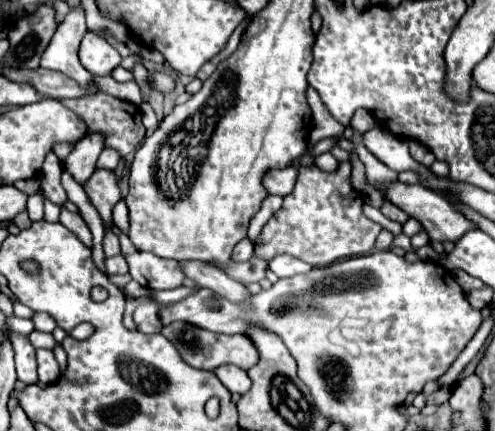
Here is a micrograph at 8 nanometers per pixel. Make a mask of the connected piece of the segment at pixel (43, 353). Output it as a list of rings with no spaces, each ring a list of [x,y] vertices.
[[[38,349],[36,357],[38,357],[38,379],[40,379],[40,383],[44,383],[44,385],[54,383],[60,377],[60,367],[58,367],[54,353],[50,349]]]

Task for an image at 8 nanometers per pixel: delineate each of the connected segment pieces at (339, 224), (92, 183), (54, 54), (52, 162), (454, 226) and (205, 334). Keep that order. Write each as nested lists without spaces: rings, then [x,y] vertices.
[[[342,161],[336,171],[326,173],[312,167],[300,167],[294,191],[284,197],[282,209],[264,225],[256,237],[254,255],[274,259],[276,255],[298,257],[312,267],[326,267],[344,257],[364,255],[374,247],[382,226],[362,213],[364,195],[350,185],[350,163]]]
[[[96,171],[84,185],[88,197],[92,197],[92,205],[98,209],[104,225],[112,223],[112,207],[120,201],[120,187],[112,171]]]
[[[82,3],[78,7],[70,7],[68,15],[58,25],[58,31],[54,33],[50,45],[46,47],[40,67],[60,71],[60,73],[68,75],[70,79],[74,79],[82,89],[88,89],[92,75],[78,61],[80,39],[82,39],[84,31],[88,29],[84,17],[86,17],[86,11],[84,11]]]
[[[50,151],[44,159],[44,165],[42,165],[42,189],[46,193],[46,197],[56,203],[58,207],[64,207],[64,203],[68,201],[68,195],[60,183],[60,175],[62,175],[62,163],[60,159]]]
[[[396,181],[394,185],[388,187],[388,193],[386,193],[386,199],[390,199],[396,207],[400,207],[402,211],[406,211],[410,217],[418,219],[422,223],[422,227],[426,229],[430,241],[440,241],[440,243],[446,243],[446,241],[452,241],[456,243],[464,233],[472,231],[472,229],[478,229],[478,225],[470,219],[466,219],[460,211],[456,211],[446,199],[444,195],[432,191],[432,189],[426,189],[422,185],[404,185],[400,181]]]
[[[174,321],[166,327],[162,327],[160,331],[180,353],[180,357],[196,369],[204,369],[204,371],[216,371],[220,365],[226,363],[236,363],[242,369],[250,369],[260,361],[260,353],[254,347],[252,339],[248,335],[222,335],[222,333],[212,333],[206,329],[200,329],[196,325],[184,323],[184,321]]]

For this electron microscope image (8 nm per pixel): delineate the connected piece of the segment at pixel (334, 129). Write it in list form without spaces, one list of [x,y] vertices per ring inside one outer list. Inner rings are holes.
[[[312,87],[306,89],[306,99],[308,99],[308,105],[312,109],[312,129],[310,129],[310,143],[308,143],[308,147],[312,147],[320,139],[324,139],[324,135],[326,137],[342,135],[344,129],[340,129],[340,123],[336,123],[332,119],[332,115],[328,115],[326,107],[322,105],[318,93]]]

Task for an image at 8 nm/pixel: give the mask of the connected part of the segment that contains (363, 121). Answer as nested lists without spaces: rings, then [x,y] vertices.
[[[358,109],[358,111],[354,113],[354,117],[352,117],[352,123],[350,123],[350,127],[354,127],[358,133],[366,133],[366,131],[374,129],[376,125],[378,125],[378,121],[376,121],[374,115],[372,115],[370,111],[366,111],[366,109]]]

